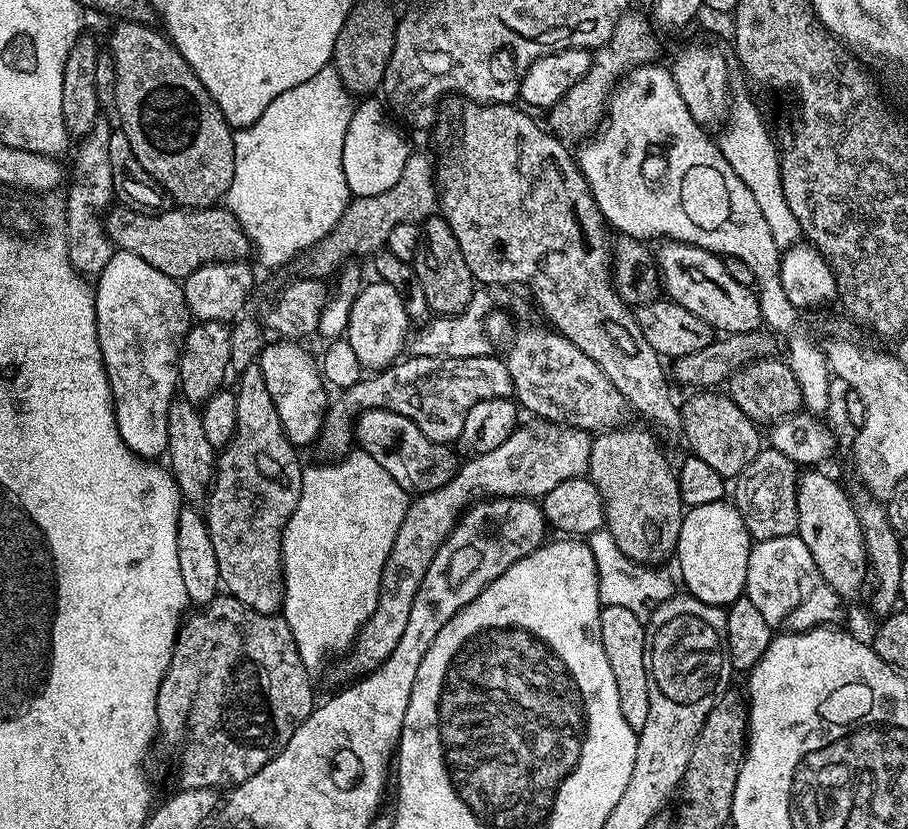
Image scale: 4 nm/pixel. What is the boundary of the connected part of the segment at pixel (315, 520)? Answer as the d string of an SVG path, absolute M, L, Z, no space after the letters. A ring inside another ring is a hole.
M363 454L351 456L341 459L337 463L341 463L338 466L326 468L310 468L308 466L304 468L302 494L298 498L298 506L284 527L284 606L282 615L294 634L294 642L298 646L300 657L309 666L315 665L315 660L327 648L336 648L346 643L348 639L349 643L360 632L365 621L377 611L378 601L382 596L382 579L386 563L394 546L394 538L398 538L398 526L402 526L402 518L406 518L406 510L410 507L409 493L404 492L402 486L398 486L398 482L394 482L394 478L390 478L390 474L386 474L386 470L382 466L378 466L378 462L374 462L374 458Z

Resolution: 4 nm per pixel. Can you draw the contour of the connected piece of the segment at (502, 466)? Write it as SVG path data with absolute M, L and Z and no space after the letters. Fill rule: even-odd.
M536 422L540 424L521 423L498 450L490 450L490 454L472 456L468 461L459 465L458 471L451 483L448 484L446 495L449 505L468 504L483 501L485 498L516 498L521 495L520 484L533 484L537 497L543 498L558 482L575 480L583 477L589 471L589 460L592 457L593 437L585 429L561 427L556 436L557 425L552 422Z

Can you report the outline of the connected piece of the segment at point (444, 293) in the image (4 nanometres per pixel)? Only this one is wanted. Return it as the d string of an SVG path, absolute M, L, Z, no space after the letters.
M433 214L423 221L422 251L414 261L414 269L415 278L419 280L433 313L452 316L471 302L474 281L470 266L466 266L466 258L462 258L462 250L458 250L458 238L454 238L454 230L450 230L443 215Z

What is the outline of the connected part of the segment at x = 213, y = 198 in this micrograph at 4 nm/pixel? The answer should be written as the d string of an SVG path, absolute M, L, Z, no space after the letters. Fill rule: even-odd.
M131 22L115 25L110 51L116 59L116 102L114 111L120 119L119 131L126 134L134 158L142 162L142 170L156 179L169 197L177 200L184 210L201 210L219 205L227 197L234 178L234 130L226 122L222 110L210 98L206 86L194 74L182 54L163 31Z

